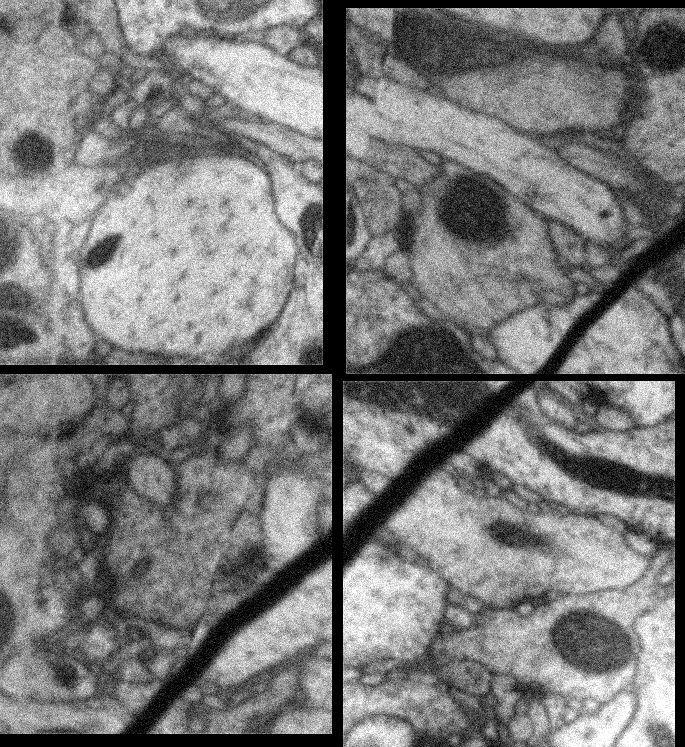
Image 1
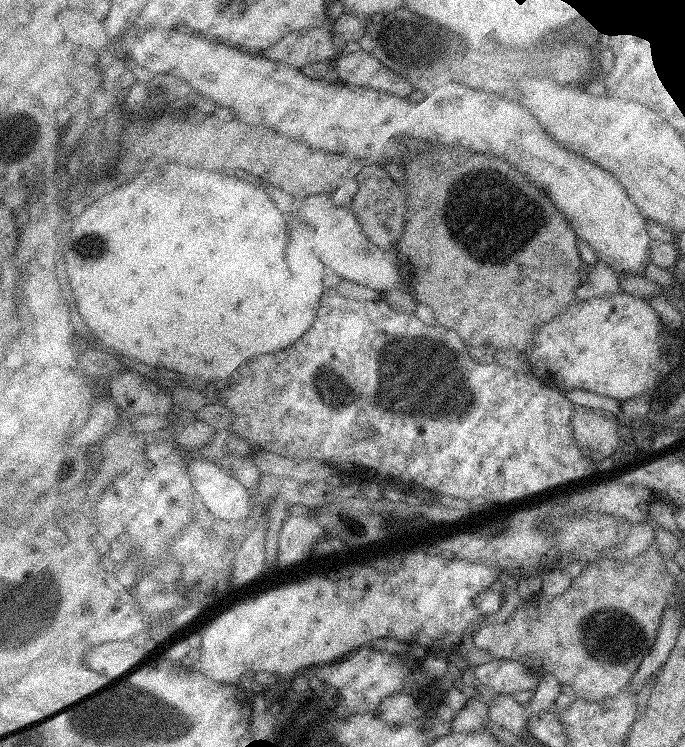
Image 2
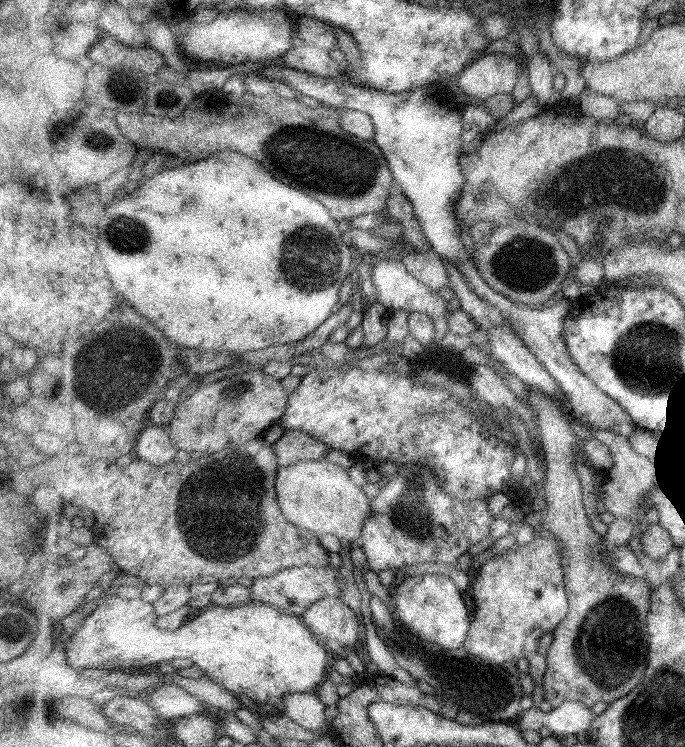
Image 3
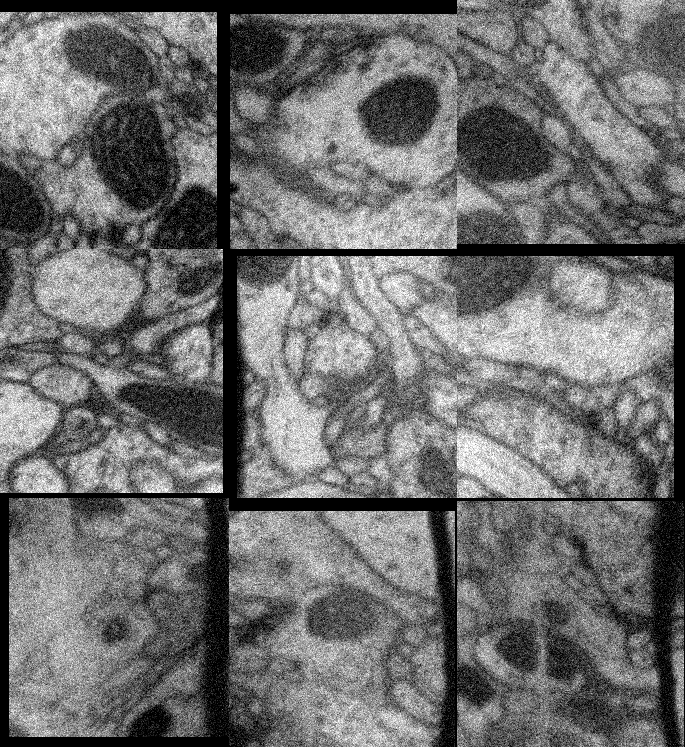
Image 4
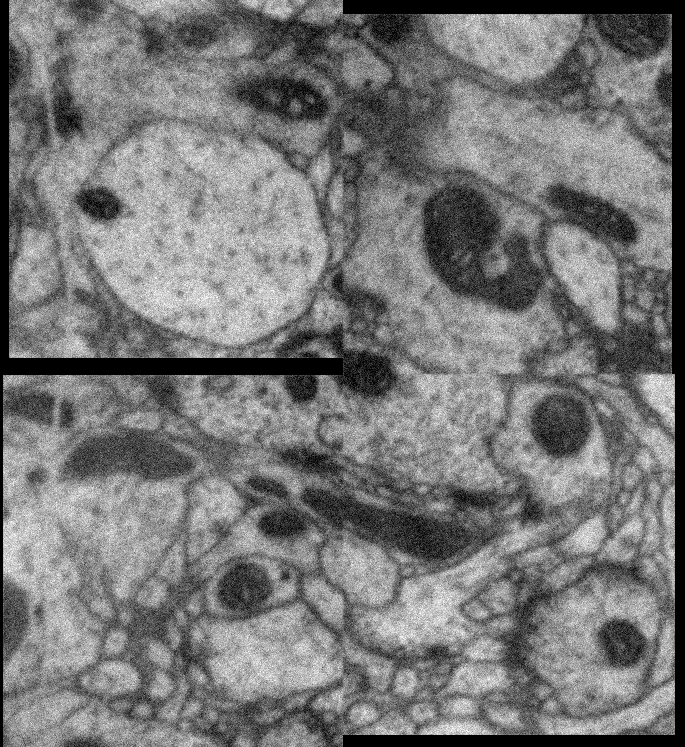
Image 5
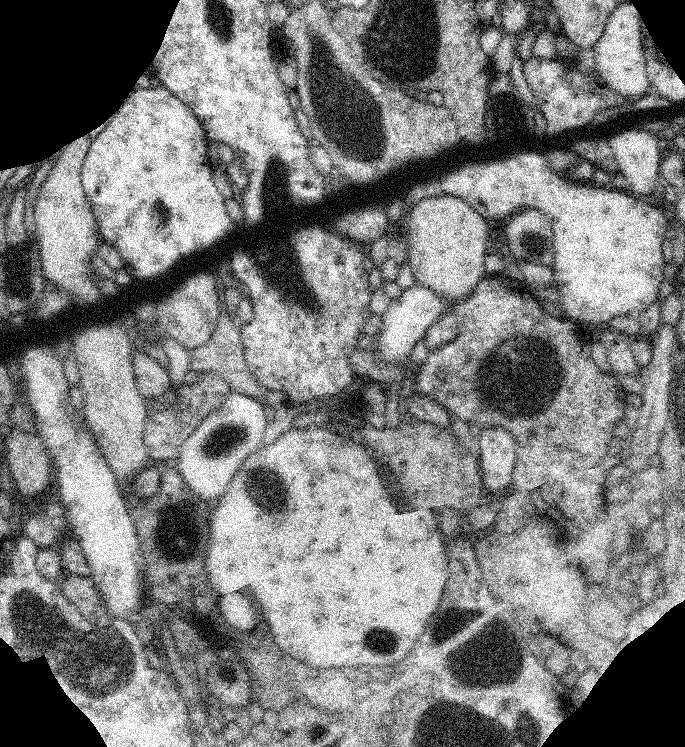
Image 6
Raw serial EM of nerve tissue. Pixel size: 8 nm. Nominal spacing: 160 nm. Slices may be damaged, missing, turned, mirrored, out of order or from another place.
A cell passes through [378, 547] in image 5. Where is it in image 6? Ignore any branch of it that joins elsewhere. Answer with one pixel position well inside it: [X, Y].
[446, 238]

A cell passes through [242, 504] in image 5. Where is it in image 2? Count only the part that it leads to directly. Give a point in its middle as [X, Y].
[225, 498]

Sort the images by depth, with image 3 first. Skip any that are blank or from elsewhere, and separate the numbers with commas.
3, 4, 6, 1, 2, 5

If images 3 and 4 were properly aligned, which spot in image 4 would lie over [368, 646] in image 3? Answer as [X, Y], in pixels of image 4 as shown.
[103, 399]

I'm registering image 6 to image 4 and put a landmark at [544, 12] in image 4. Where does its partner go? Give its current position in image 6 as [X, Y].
[29, 572]

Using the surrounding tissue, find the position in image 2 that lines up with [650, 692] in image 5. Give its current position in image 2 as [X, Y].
[644, 683]

